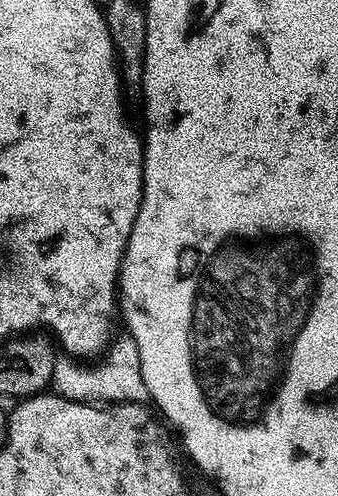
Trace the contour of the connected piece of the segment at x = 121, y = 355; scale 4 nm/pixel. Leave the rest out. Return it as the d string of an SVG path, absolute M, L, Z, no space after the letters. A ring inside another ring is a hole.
M126 338L109 349L110 360L100 368L77 368L70 358L58 358L54 362L52 388L57 395L66 400L83 402L111 402L144 404L150 400L148 386L144 384L143 368L140 362L139 348L133 340ZM66 359L66 360L62 360ZM74 363L74 364L73 364Z

